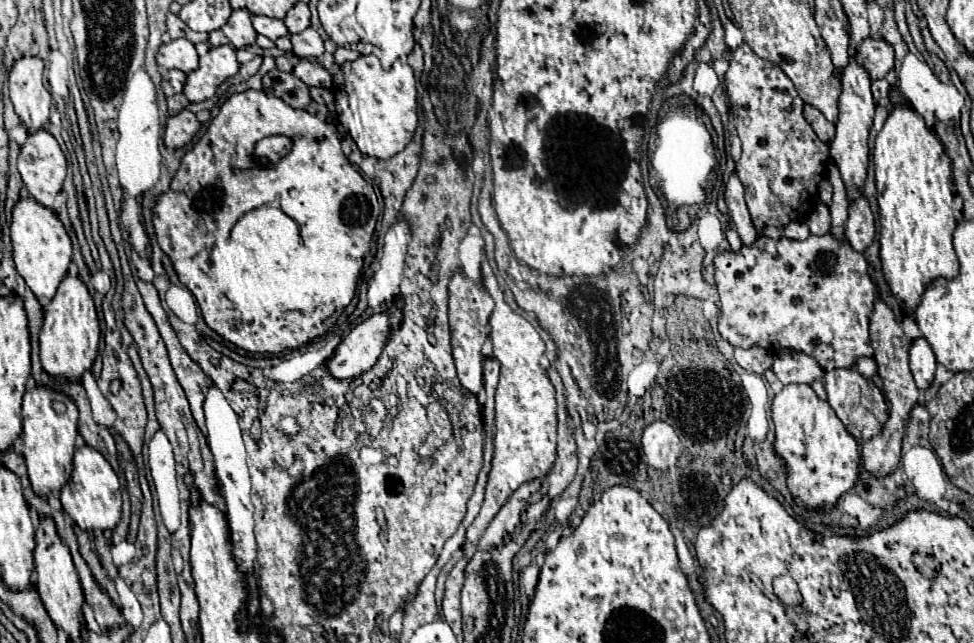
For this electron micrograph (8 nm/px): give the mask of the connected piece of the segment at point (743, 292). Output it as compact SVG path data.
M811 234L803 242L759 236L753 246L743 246L739 252L719 254L715 258L715 280L721 296L719 332L731 346L763 346L771 354L777 354L783 348L805 352L815 356L825 370L847 368L859 356L873 356L869 340L869 316L875 300L875 284L869 278L867 260L847 242L839 244L831 234Z

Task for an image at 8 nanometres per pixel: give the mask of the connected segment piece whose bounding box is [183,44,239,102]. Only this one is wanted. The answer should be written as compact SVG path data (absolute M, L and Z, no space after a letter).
M231 44L211 48L205 56L199 58L199 68L187 76L183 94L191 102L209 100L221 82L239 72L239 62L235 48Z

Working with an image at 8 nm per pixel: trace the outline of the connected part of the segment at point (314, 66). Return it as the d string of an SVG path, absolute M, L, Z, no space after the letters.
M307 58L299 60L293 74L297 78L301 78L307 86L321 86L321 88L331 88L333 86L331 74L319 62L313 62L313 60L307 60Z

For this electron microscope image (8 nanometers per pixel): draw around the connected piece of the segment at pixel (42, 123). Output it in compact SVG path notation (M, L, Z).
M21 58L9 74L9 96L29 134L45 128L49 122L53 98L43 86L43 70L45 62L41 58Z

